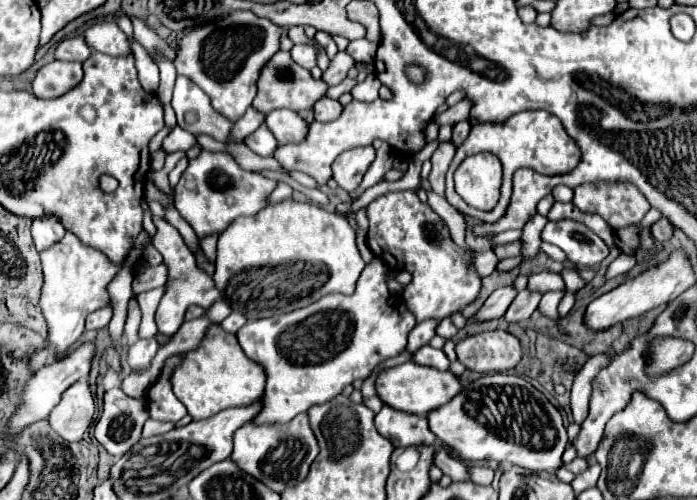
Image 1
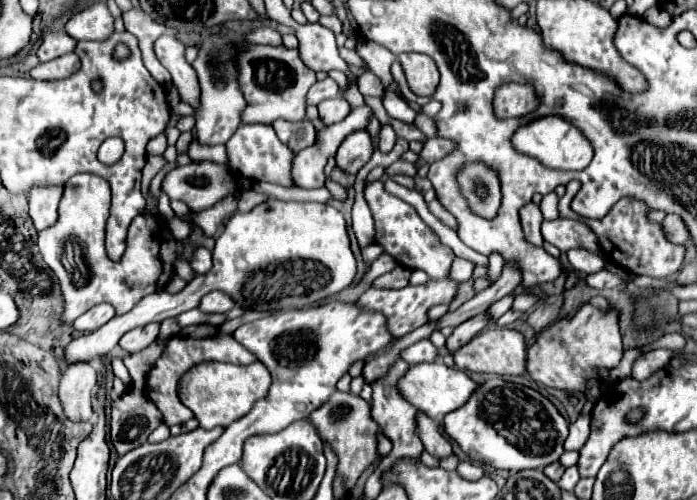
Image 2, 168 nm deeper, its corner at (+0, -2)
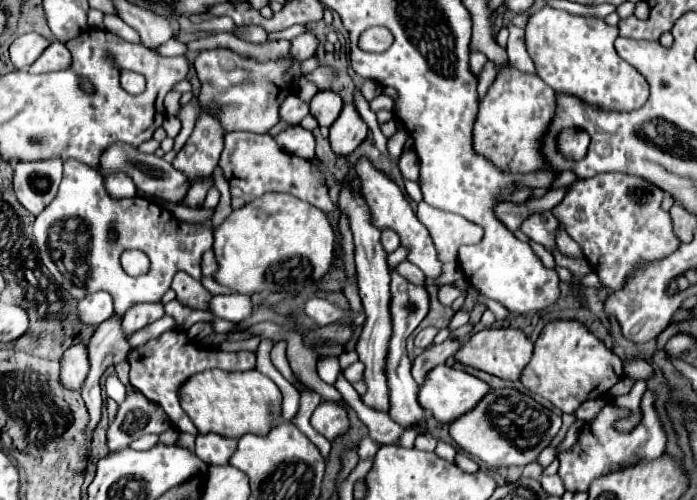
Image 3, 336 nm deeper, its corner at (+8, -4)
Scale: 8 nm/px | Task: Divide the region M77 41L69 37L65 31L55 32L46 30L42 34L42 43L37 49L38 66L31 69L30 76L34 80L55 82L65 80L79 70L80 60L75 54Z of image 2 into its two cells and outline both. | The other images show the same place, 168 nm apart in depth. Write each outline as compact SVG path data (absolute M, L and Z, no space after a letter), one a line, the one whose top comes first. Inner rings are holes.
M46 30L42 34L42 43L37 49L37 57L39 61L49 62L57 57L65 56L75 52L77 41L73 37L69 37L65 31L55 32Z
M65 54L65 56L57 57L49 62L39 63L38 66L31 69L30 76L34 80L43 82L55 82L57 80L65 80L75 74L79 70L81 64L77 54Z

